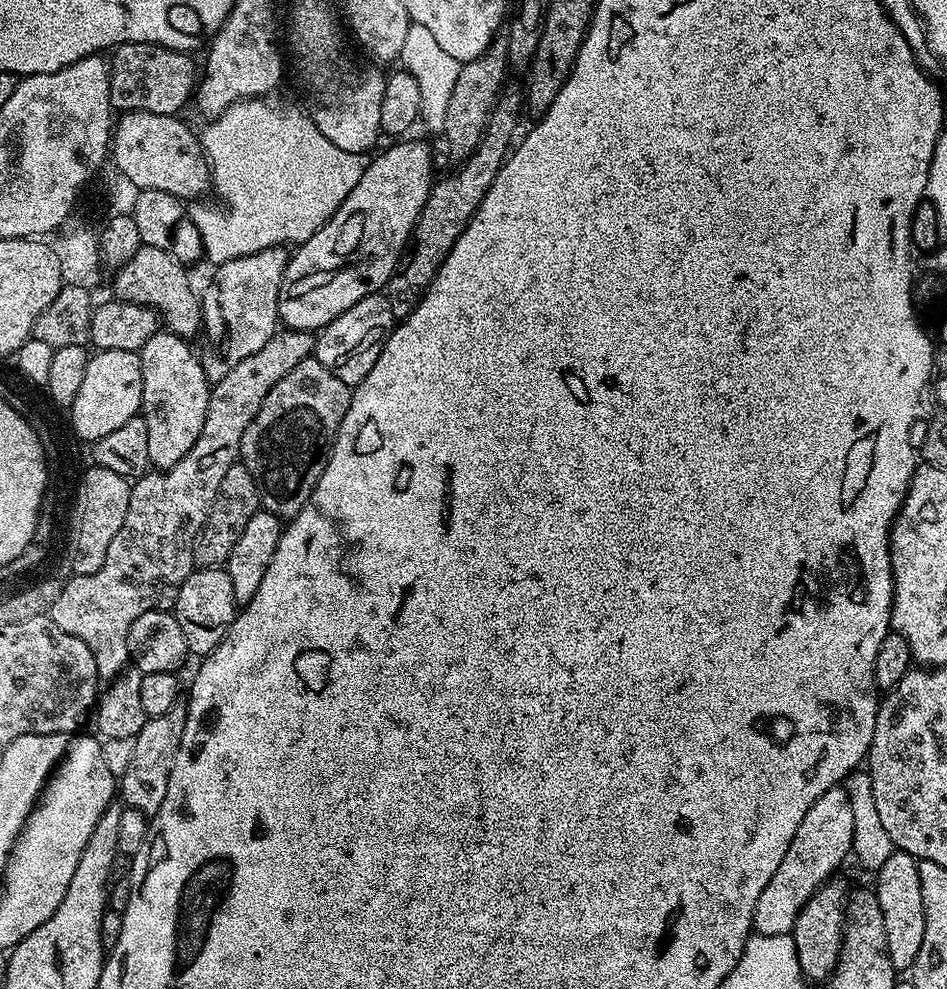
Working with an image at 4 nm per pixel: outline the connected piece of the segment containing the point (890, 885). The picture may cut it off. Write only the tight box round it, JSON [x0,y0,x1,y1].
[874,852,926,970]

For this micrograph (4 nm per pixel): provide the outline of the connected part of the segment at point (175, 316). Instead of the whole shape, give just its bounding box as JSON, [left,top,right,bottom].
[115,246,202,338]

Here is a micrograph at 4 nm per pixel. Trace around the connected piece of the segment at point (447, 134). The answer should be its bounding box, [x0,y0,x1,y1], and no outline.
[442,34,510,166]

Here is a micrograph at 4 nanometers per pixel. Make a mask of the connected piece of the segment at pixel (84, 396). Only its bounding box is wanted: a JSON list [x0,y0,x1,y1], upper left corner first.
[70,350,142,442]

